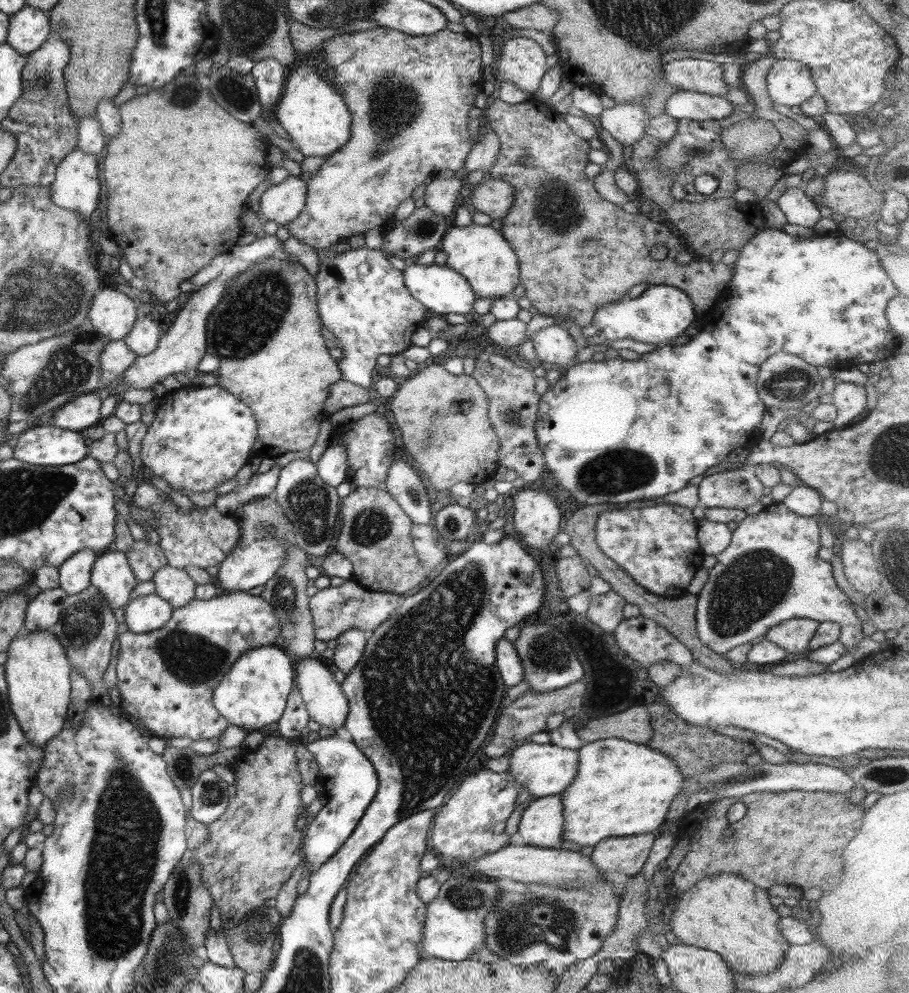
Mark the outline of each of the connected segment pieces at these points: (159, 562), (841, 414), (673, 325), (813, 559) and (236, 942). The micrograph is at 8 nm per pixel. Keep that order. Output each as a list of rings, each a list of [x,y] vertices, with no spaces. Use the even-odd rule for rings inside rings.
[[[148,535],[143,540],[134,540],[124,552],[138,583],[150,582],[158,569],[169,564],[161,546],[150,543],[152,537]]]
[[[837,382],[832,396],[832,404],[838,411],[838,416],[833,421],[834,429],[848,426],[853,418],[867,409],[866,385]]]
[[[663,284],[649,285],[639,297],[621,298],[619,302],[609,302],[598,308],[592,324],[584,327],[583,333],[589,345],[608,345],[620,339],[671,344],[670,340],[682,335],[697,316],[694,303],[683,290]]]
[[[784,503],[766,505],[757,514],[747,515],[732,531],[730,544],[716,555],[716,564],[709,570],[709,579],[697,594],[696,630],[698,638],[714,652],[725,655],[735,646],[746,644],[757,636],[765,635],[779,622],[806,618],[840,625],[839,641],[850,654],[861,641],[867,640],[863,625],[856,616],[855,605],[834,581],[832,565],[818,557],[821,547],[818,516],[802,516],[792,512]]]
[[[262,905],[247,912],[240,922],[225,931],[227,946],[235,966],[242,969],[246,975],[260,972],[265,975],[273,966],[273,959],[276,957],[279,926],[282,921],[283,916],[276,907]]]

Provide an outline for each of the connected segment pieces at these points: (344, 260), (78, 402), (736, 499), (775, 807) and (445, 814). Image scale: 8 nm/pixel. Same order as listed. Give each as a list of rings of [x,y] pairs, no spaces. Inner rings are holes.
[[[366,246],[358,247],[356,249],[344,248],[339,250],[336,247],[330,250],[330,253],[334,253],[334,258],[325,259],[319,262],[318,274],[315,276],[316,286],[317,286],[317,301],[318,301],[318,312],[322,321],[322,325],[326,327],[332,334],[337,338],[337,343],[339,348],[344,352],[344,358],[338,361],[338,368],[342,372],[342,379],[357,384],[361,386],[362,389],[370,389],[373,386],[372,373],[376,366],[376,358],[380,355],[400,355],[404,350],[408,350],[412,343],[412,336],[414,332],[418,330],[419,327],[423,326],[425,320],[425,313],[427,308],[418,302],[406,288],[405,280],[403,277],[403,271],[398,270],[390,264],[388,261],[389,256],[385,254],[382,250],[372,250],[366,248]]]
[[[97,391],[67,402],[58,408],[54,417],[55,425],[64,430],[82,432],[100,423],[102,401]]]
[[[750,468],[712,474],[698,485],[699,502],[707,508],[744,510],[764,496],[764,485]]]
[[[792,790],[784,792],[782,798],[778,796],[755,792],[744,798],[720,798],[705,806],[700,828],[694,832],[691,849],[672,875],[671,886],[684,893],[704,878],[720,874],[742,876],[766,890],[774,884],[794,884],[804,890],[818,888],[822,894],[828,894],[838,886],[834,878],[842,874],[842,852],[865,816],[862,804],[854,806],[842,793]],[[735,802],[750,806],[742,820],[730,824],[727,813]],[[727,828],[734,830],[730,837],[724,836]]]
[[[483,769],[472,773],[472,776],[465,776],[438,808],[438,814],[433,820],[434,826],[430,830],[433,850],[452,858],[458,865],[506,848],[512,842],[506,832],[506,824],[515,810],[518,791],[515,776],[510,770],[494,772]]]

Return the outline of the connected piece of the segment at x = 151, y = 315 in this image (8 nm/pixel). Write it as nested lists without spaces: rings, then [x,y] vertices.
[[[156,301],[139,303],[134,328],[123,339],[124,343],[136,356],[152,354],[167,334],[170,321],[171,318]]]

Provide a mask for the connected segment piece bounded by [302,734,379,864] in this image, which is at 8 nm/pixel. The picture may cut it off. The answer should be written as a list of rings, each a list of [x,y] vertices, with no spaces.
[[[338,735],[319,737],[309,742],[306,748],[318,763],[320,782],[327,797],[326,805],[308,824],[303,840],[303,854],[310,863],[325,863],[350,838],[360,818],[374,800],[379,787],[379,778],[370,759],[352,741]]]

